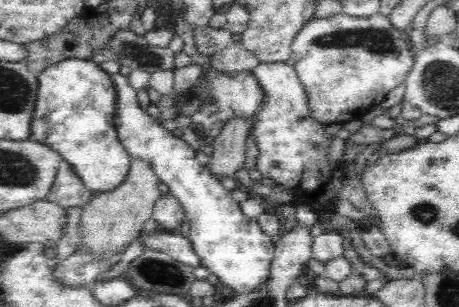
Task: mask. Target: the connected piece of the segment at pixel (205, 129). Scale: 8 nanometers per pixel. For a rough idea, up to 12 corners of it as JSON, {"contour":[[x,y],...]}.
{"contour":[[210,69],[214,101],[191,117],[204,142],[231,115],[255,117],[263,94],[252,74]]}

